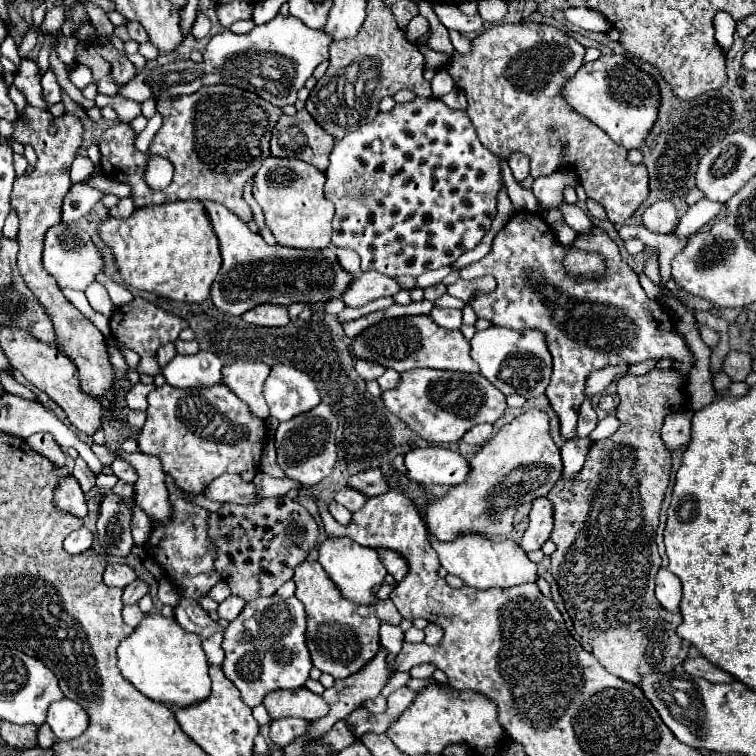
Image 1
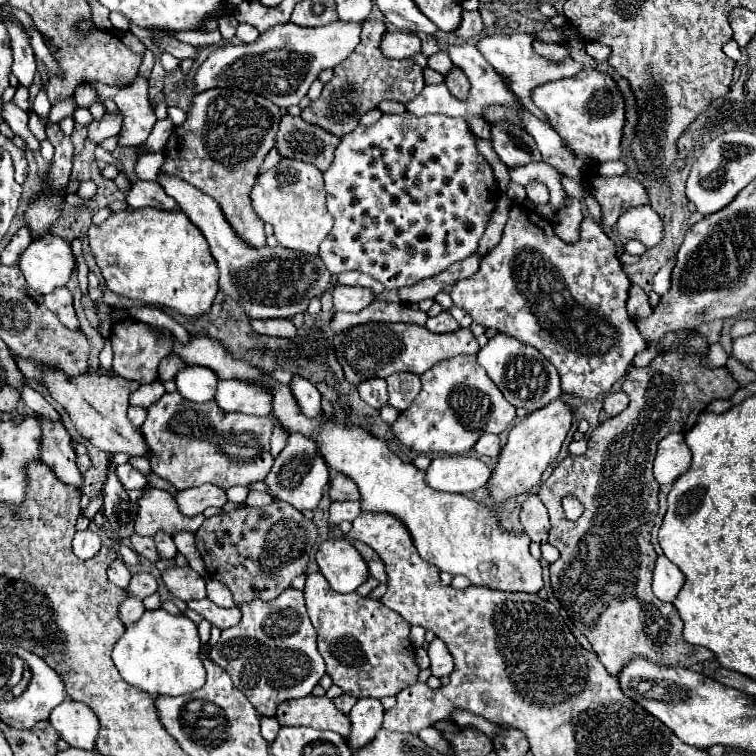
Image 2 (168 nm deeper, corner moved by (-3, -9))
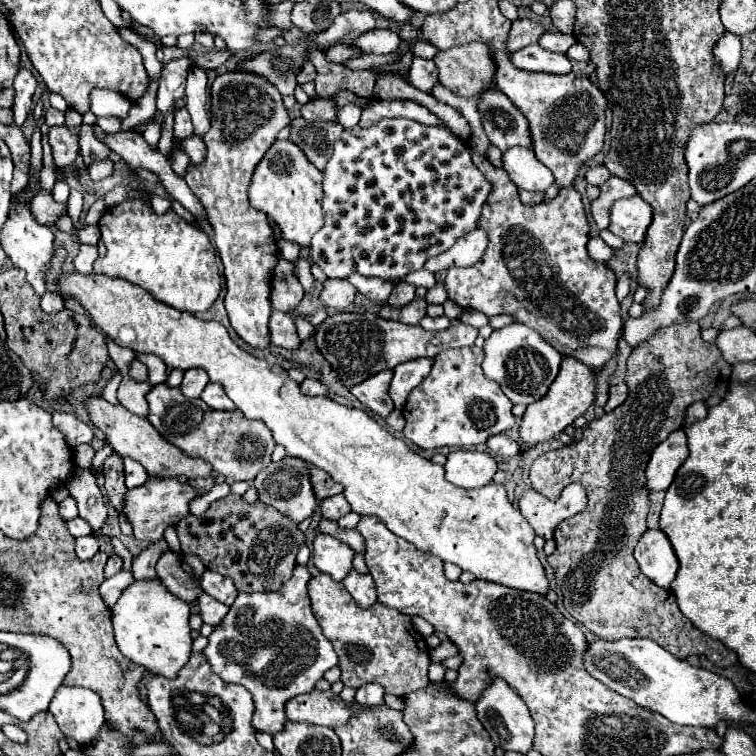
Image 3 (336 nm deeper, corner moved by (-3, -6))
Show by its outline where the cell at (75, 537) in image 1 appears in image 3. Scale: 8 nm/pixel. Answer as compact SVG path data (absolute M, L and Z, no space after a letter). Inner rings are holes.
M91 534L91 536L83 536L83 538L77 538L77 546L75 546L75 552L81 560L89 560L97 554L99 550L99 540Z

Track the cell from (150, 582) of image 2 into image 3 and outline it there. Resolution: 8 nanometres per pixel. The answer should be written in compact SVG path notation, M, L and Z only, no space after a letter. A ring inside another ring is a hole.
M165 540L151 544L147 550L143 550L135 560L133 560L133 576L135 580L153 580L155 574L155 564L165 548Z

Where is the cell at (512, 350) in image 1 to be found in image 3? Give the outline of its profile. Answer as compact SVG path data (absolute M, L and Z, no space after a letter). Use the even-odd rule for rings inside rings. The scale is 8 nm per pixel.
M509 324L501 330L495 330L485 340L483 372L489 380L495 380L501 386L501 390L513 404L529 406L547 394L549 386L559 374L561 358L563 356L551 344L547 344L535 330L523 324Z

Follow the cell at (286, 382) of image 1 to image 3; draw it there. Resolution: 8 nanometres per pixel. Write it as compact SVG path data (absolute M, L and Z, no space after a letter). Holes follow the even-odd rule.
M309 378L303 380L301 390L303 390L303 394L309 394L309 396L325 396L325 394L329 392L321 382L317 382L317 380L309 380Z

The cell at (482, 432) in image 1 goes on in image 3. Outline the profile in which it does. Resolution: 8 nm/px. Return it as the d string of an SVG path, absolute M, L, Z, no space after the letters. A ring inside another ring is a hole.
M499 434L499 436L491 436L487 442L485 442L489 454L493 456L501 456L501 458L509 458L509 456L517 456L519 454L519 444L517 440L505 436L505 434Z

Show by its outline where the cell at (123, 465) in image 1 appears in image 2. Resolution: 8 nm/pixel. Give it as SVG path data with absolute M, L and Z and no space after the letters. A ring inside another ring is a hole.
M131 463L117 465L115 471L117 471L117 477L121 479L121 483L123 483L125 489L141 489L147 483L147 479Z

